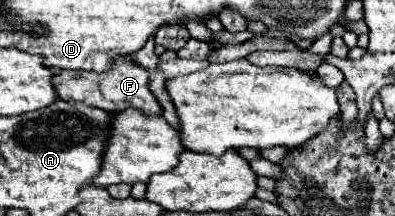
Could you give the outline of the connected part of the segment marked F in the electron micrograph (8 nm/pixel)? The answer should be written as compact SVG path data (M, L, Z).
M130 56L116 58L114 66L106 72L92 70L60 70L54 76L54 84L58 88L58 98L66 102L84 102L108 112L122 112L126 108L136 108L146 116L154 116L162 112L158 98L150 90L150 72L136 64Z

